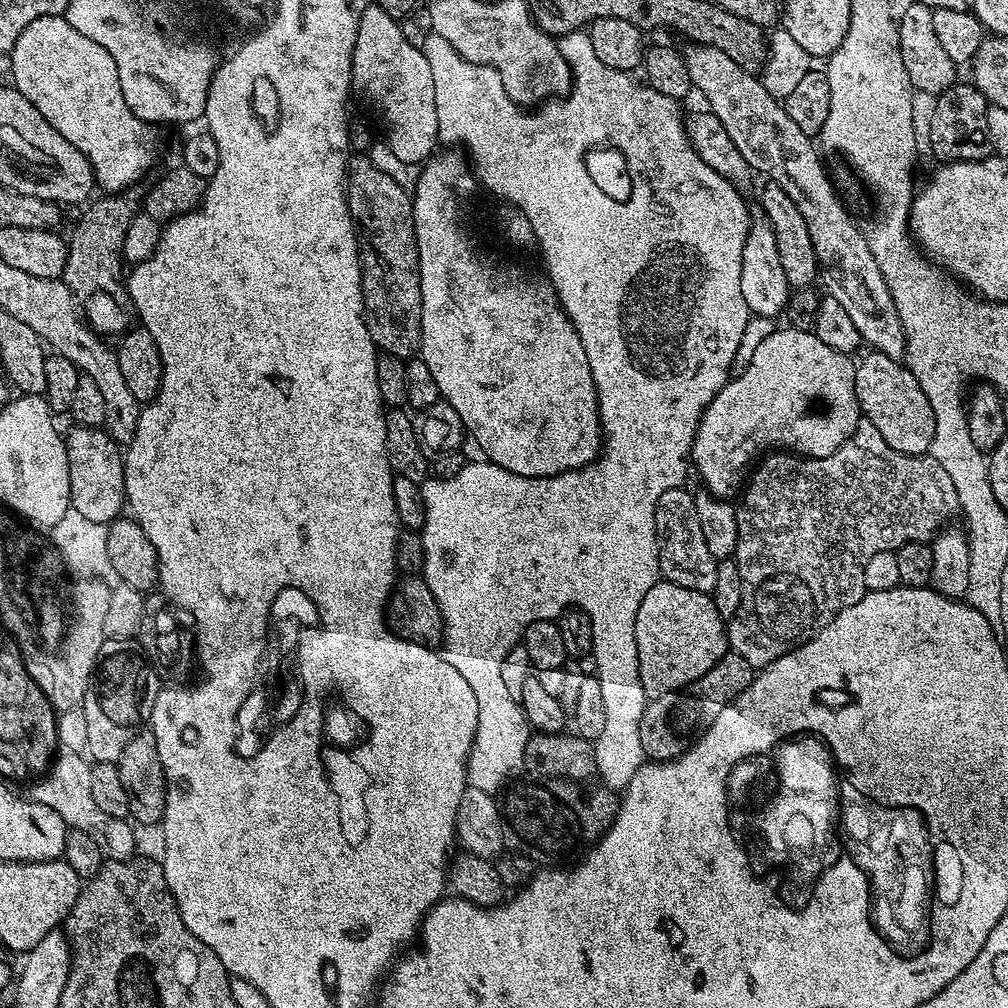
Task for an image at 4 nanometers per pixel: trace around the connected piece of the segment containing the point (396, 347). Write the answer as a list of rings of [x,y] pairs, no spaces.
[[[356,154],[348,162],[346,199],[352,222],[358,229],[364,321],[370,330],[370,338],[385,356],[415,357],[420,350],[422,330],[422,282],[414,234],[412,197],[406,190],[402,190],[402,186],[398,186],[398,182],[394,182],[394,178],[390,178],[390,174],[378,170],[367,154]]]

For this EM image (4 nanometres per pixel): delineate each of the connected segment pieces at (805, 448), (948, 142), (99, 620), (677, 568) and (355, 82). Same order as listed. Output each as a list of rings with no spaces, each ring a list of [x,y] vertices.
[[[791,326],[783,327],[777,327],[770,338],[754,350],[750,366],[746,366],[742,374],[729,379],[728,385],[706,406],[700,425],[696,427],[690,464],[695,475],[696,472],[700,475],[703,487],[715,497],[735,497],[746,480],[744,467],[773,450],[783,450],[805,458],[826,458],[834,454],[846,438],[856,433],[862,418],[858,398],[854,394],[856,364],[848,361],[851,359],[845,353],[830,350],[830,346],[826,346],[815,331],[803,332]]]
[[[957,82],[945,92],[935,97],[932,117],[928,120],[928,144],[937,156],[937,161],[983,160],[990,152],[986,114],[989,110],[988,99],[975,84]]]
[[[81,578],[76,586],[76,628],[72,628],[72,636],[68,637],[64,660],[60,660],[60,668],[44,668],[38,681],[38,686],[57,713],[81,707],[84,703],[88,683],[92,681],[92,674],[96,670],[98,650],[102,650],[105,642],[103,627],[110,596],[110,588],[102,580]]]
[[[687,487],[666,490],[666,494],[658,498],[656,534],[660,546],[660,576],[680,587],[710,594],[715,586],[718,561],[706,546],[705,535],[702,534],[695,509],[696,497],[688,491]]]
[[[372,3],[362,14],[358,22],[358,34],[354,38],[352,55],[352,87],[355,95],[369,100],[380,111],[380,120],[384,123],[386,142],[402,162],[423,165],[437,151],[440,135],[438,134],[438,110],[432,107],[432,79],[430,62],[426,62],[423,48],[415,48],[406,42],[402,34],[400,21],[390,18],[377,4]]]

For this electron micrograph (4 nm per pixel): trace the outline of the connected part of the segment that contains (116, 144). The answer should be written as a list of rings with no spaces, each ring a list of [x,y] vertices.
[[[63,15],[43,16],[14,42],[11,83],[33,103],[46,122],[86,156],[95,172],[95,183],[108,194],[120,194],[136,184],[156,160],[157,129],[138,118],[122,98],[114,58],[86,38]]]

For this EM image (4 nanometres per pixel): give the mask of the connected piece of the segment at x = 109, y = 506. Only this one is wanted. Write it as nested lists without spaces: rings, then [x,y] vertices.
[[[72,426],[64,436],[66,458],[70,470],[70,508],[92,522],[109,525],[125,511],[124,457],[117,444],[103,427]]]

